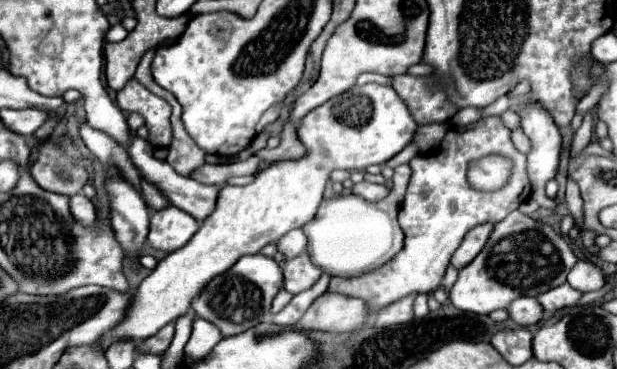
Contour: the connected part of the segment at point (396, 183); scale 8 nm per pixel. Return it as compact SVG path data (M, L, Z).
M408 163L398 165L392 177L392 193L378 203L368 203L354 193L324 199L314 221L304 225L308 237L306 253L310 255L310 261L330 277L360 277L388 263L404 247L404 231L398 225L398 211L410 173L412 169Z

